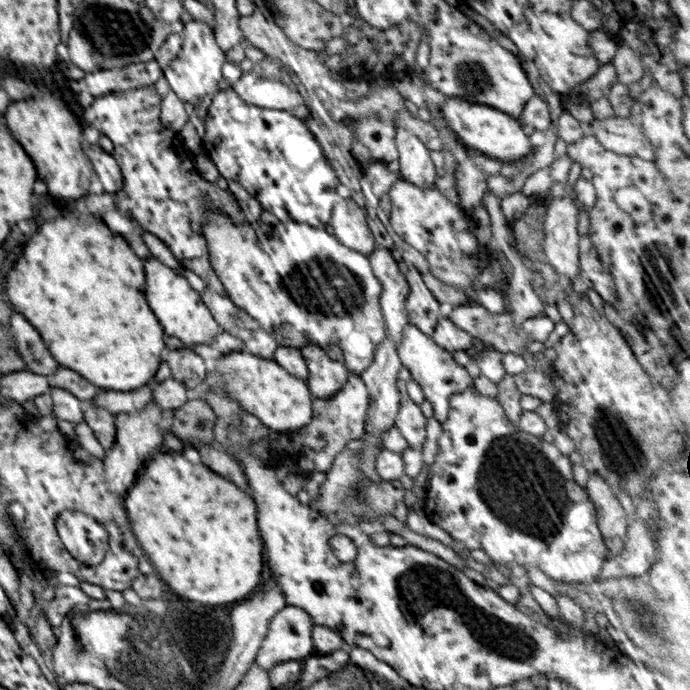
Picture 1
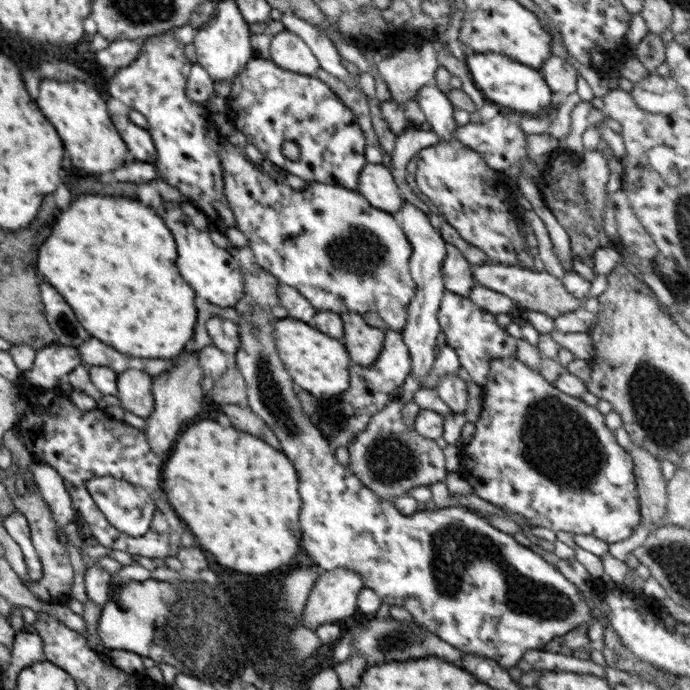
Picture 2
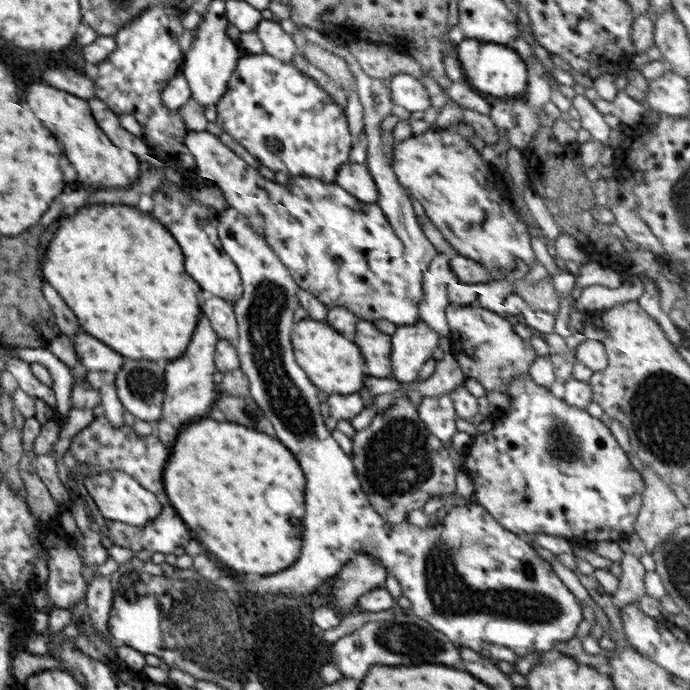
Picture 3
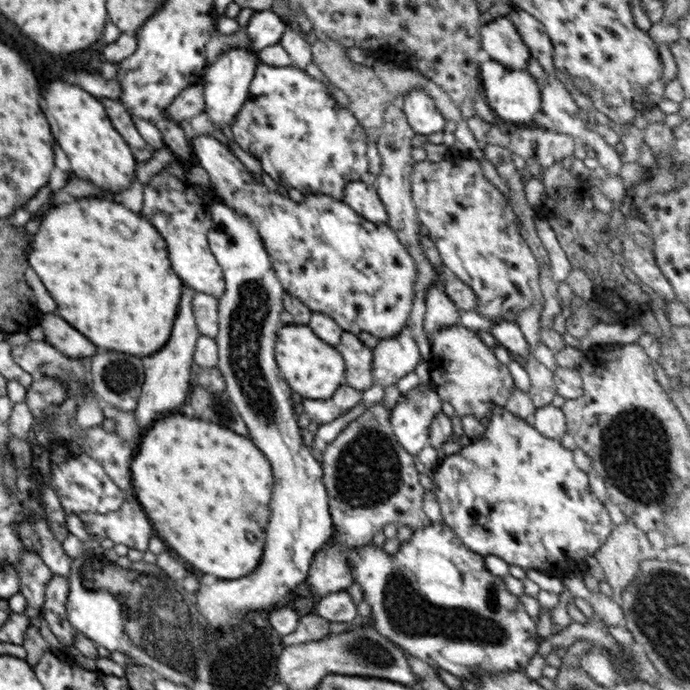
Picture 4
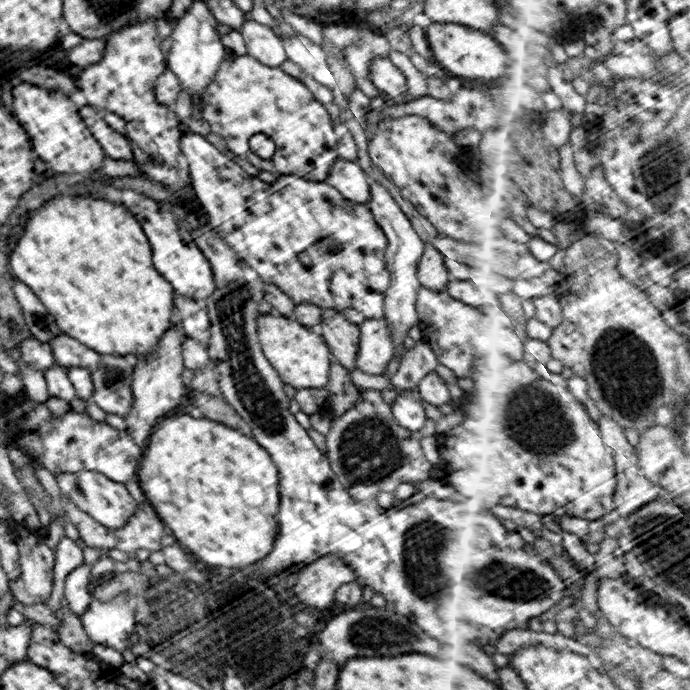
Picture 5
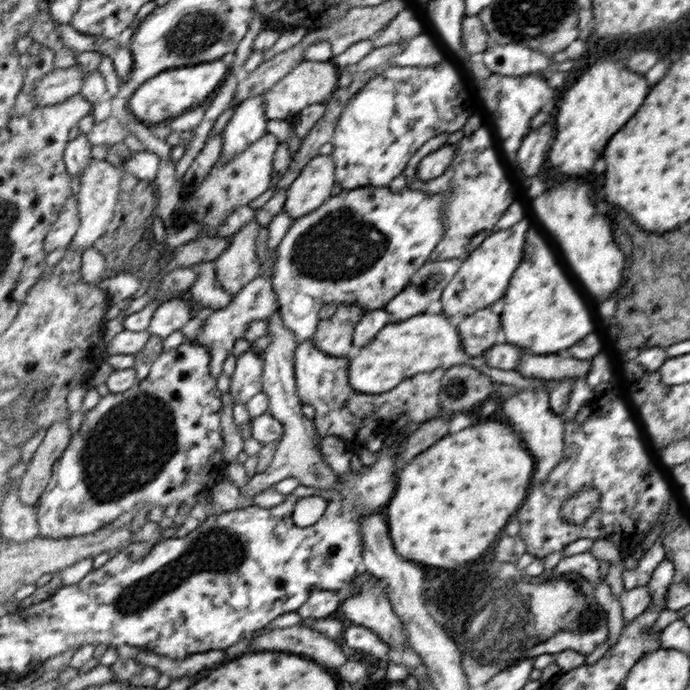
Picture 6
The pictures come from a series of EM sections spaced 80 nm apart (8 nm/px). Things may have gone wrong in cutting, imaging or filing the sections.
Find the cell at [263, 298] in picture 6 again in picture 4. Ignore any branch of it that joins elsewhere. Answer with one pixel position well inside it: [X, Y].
[463, 372]

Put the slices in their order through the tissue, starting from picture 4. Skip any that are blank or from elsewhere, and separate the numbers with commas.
4, 3, 5, 2, 1, 6

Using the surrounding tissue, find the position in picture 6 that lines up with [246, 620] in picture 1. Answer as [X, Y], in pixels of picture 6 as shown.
[407, 583]

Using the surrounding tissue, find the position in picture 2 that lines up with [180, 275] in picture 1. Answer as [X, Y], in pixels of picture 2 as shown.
[214, 244]

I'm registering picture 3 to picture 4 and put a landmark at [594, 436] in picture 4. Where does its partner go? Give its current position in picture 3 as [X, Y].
[619, 406]

